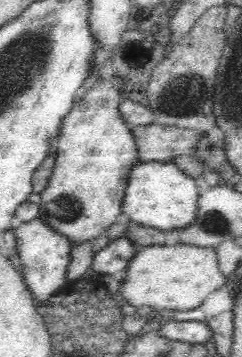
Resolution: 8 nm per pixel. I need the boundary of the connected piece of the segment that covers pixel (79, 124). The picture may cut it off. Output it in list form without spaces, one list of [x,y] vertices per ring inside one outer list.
[[[120,78],[98,79],[83,98],[74,102],[71,110],[61,121],[56,149],[57,156],[46,187],[40,192],[38,217],[53,232],[64,236],[72,247],[89,240],[95,241],[108,228],[122,219],[121,205],[130,168],[137,163],[137,147],[131,130],[118,113],[122,101]]]

